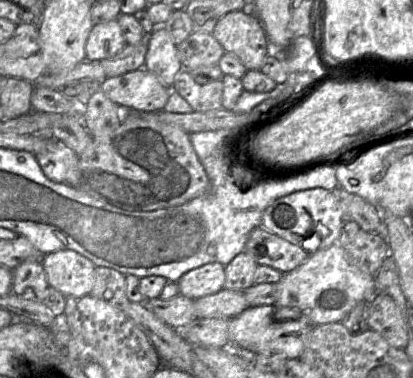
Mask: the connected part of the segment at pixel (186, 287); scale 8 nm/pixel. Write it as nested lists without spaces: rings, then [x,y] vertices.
[[[208,263],[185,273],[179,280],[180,295],[195,300],[212,295],[224,288],[225,266]]]

